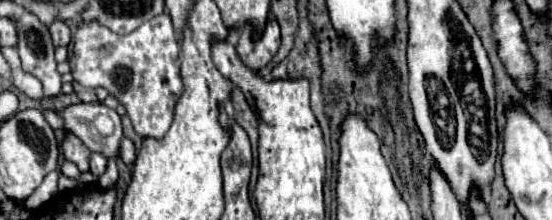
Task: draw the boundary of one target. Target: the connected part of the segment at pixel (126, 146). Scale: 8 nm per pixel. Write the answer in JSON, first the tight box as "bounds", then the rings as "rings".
{"bounds":[121,137,137,169],"rings":[[[123,137],[123,141],[121,141],[121,159],[123,159],[123,163],[125,163],[129,169],[133,167],[135,157],[137,157],[137,151],[135,151],[133,143],[131,143],[127,137]]]}

